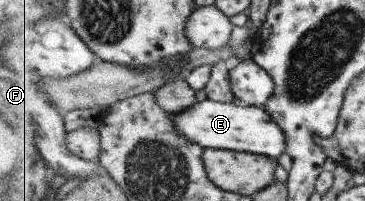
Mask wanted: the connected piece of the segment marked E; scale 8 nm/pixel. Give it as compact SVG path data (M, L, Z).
M204 100L196 103L192 109L182 111L175 117L176 129L205 148L226 149L228 151L254 152L270 156L278 161L284 155L288 145L284 139L284 131L277 121L274 121L262 107L251 105L234 105Z

